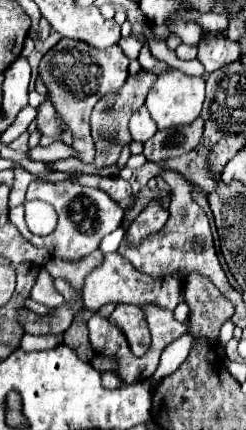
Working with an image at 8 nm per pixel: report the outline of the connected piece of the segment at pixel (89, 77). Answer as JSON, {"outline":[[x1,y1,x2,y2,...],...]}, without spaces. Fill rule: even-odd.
{"outline":[[61,39,55,47,47,51,47,57,43,55,39,63,39,75,47,85,47,91,51,93,51,103,61,115,61,119,69,125,73,133,73,149,81,155,85,163,93,163,95,157,95,145,89,133,89,115,95,103,105,93,115,93,123,87,129,75,127,67,129,57,117,43,107,49,97,49,85,41,75,39]]}

